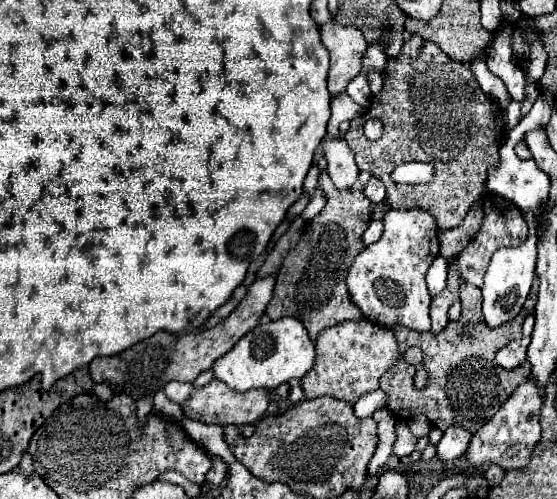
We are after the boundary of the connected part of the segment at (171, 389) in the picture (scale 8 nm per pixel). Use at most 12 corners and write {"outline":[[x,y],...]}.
{"outline":[[182,383],[164,385],[168,399],[182,403]]}

